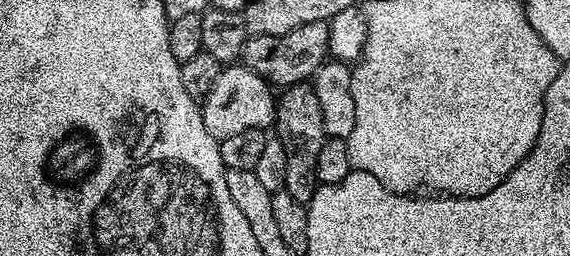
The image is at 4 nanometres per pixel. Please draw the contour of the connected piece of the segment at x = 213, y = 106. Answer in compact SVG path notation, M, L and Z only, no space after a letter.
M236 62L224 67L217 74L217 82L213 82L213 86L201 100L205 130L209 130L209 134L213 134L213 138L220 141L230 138L240 130L270 129L275 123L277 111L277 96L271 91L273 88L268 81L262 80L242 63Z

